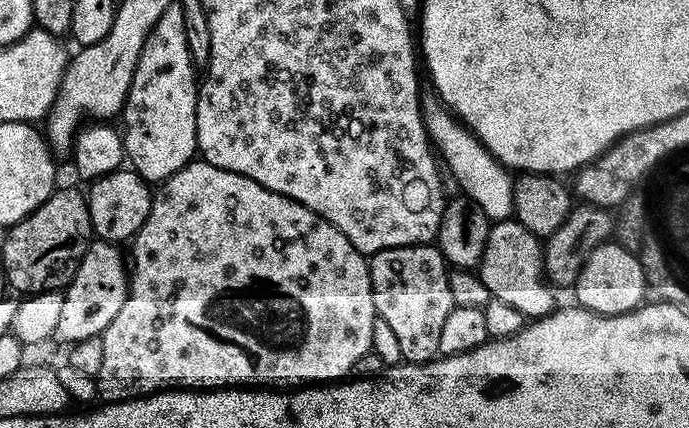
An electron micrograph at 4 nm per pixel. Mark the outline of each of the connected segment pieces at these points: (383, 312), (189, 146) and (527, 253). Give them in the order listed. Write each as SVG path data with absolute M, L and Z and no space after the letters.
M435 243L394 246L390 250L378 250L368 260L370 286L374 294L374 310L378 319L387 322L398 337L402 361L410 364L426 364L440 356L438 341L442 338L442 326L454 306L450 298L450 265Z
M179 2L166 6L166 11L158 22L154 22L154 30L150 30L150 38L146 38L146 46L142 46L142 58L138 58L138 70L134 70L134 78L130 82L128 97L122 113L122 135L124 138L124 155L133 172L149 185L156 186L170 179L178 170L191 164L197 155L196 146L196 98L198 95L198 68L193 64L190 49L186 40L186 25Z
M516 219L497 220L486 238L478 275L482 286L490 290L492 299L514 306L525 318L549 316L556 311L557 293L544 275L544 250L541 237L530 234Z

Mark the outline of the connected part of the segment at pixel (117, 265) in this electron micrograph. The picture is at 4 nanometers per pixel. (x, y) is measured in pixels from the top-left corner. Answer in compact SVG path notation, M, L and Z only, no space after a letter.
M99 238L88 245L86 254L78 262L74 278L63 289L62 318L58 318L55 339L61 340L64 346L82 342L82 338L101 335L128 297L129 269L126 267L126 256L119 252L115 243Z

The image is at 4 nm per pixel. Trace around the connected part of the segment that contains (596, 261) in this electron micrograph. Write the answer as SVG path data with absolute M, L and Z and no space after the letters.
M618 243L599 244L586 258L574 285L575 303L603 316L626 314L645 303L644 268L637 253L627 252Z

